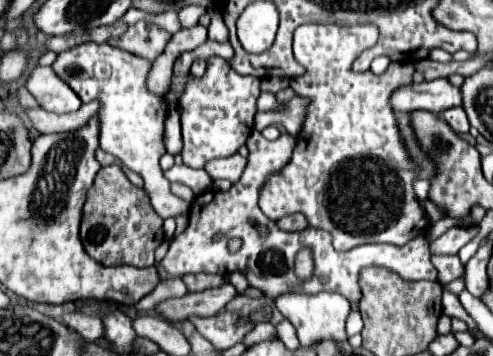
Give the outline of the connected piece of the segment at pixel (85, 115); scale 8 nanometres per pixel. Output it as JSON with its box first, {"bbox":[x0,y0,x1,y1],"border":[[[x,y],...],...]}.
{"bbox":[25,102,99,134],"border":[[[87,102],[83,104],[77,112],[71,114],[51,114],[43,108],[25,108],[31,126],[39,132],[39,134],[51,134],[51,132],[69,132],[69,130],[79,130],[81,126],[85,126],[85,122],[99,110],[99,102]]]}

